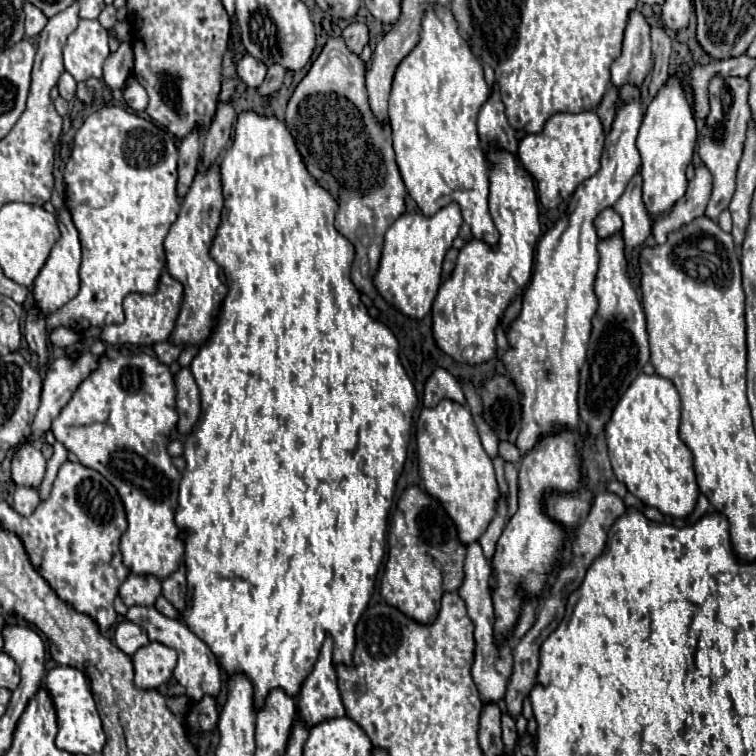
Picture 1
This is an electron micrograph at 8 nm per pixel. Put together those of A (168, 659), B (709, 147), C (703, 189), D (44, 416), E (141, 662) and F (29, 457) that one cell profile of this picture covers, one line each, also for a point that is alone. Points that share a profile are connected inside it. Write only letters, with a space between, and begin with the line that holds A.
A E
B
C
D
F

